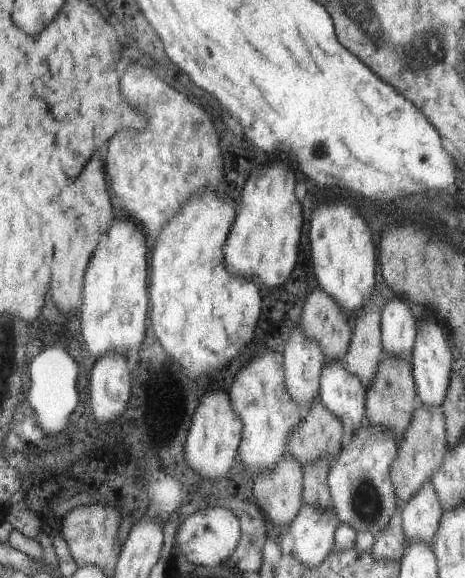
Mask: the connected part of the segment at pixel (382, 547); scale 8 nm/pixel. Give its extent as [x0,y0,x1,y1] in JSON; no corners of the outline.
[371,501,406,561]

